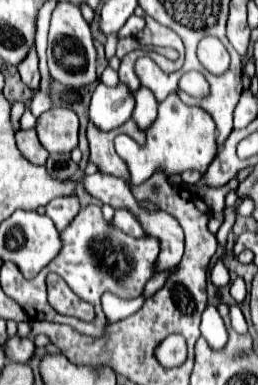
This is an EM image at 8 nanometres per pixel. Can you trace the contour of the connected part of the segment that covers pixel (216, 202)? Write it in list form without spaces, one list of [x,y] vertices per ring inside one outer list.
[[[235,177],[230,182],[220,188],[206,187],[206,190],[198,192],[199,197],[205,201],[213,213],[219,213],[225,209],[225,198],[231,190],[236,190],[239,185],[238,178]]]

